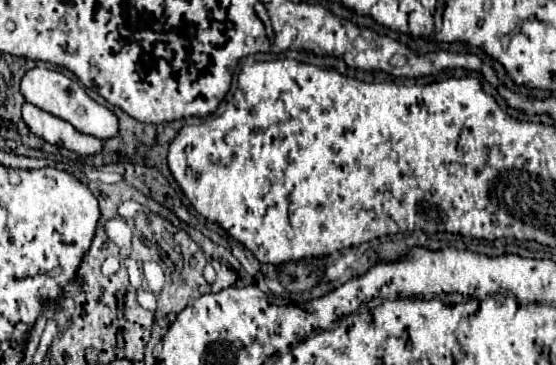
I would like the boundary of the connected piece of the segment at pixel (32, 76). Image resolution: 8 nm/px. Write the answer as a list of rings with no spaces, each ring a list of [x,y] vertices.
[[[32,68],[24,74],[24,78],[20,82],[20,92],[26,98],[26,102],[30,102],[30,104],[34,104],[34,106],[38,106],[38,108],[42,108],[42,110],[66,120],[66,122],[70,122],[76,130],[80,130],[84,134],[106,140],[106,138],[116,136],[116,132],[118,132],[116,116],[108,108],[94,102],[78,86],[78,82],[70,80],[62,72],[56,72],[56,70],[50,70],[50,68]]]

